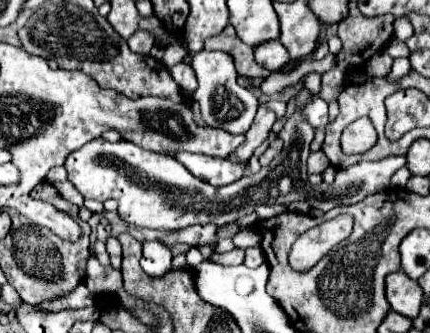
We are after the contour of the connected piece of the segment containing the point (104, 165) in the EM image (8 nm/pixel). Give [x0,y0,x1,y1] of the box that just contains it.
[75,106,315,230]

